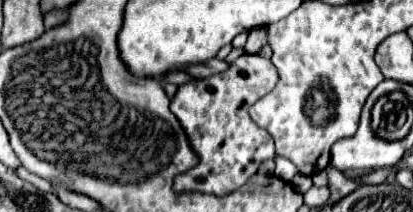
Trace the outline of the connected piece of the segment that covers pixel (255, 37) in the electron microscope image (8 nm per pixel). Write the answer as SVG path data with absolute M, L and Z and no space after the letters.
M258 26L248 32L248 42L246 42L244 50L250 54L258 54L264 44L268 44L268 30L264 26Z

